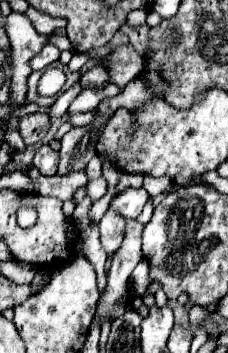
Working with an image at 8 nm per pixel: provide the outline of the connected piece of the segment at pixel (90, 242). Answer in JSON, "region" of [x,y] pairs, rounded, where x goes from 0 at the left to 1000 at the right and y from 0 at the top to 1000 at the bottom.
{"region":[[[386,640],[360,657],[360,703],[368,703],[368,725],[404,742],[412,765],[430,776],[430,816],[439,816],[439,839],[447,839],[456,816],[465,816],[465,759],[456,759],[456,742],[465,742],[474,720],[439,697],[430,640]]]}

